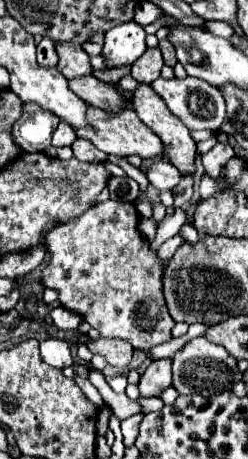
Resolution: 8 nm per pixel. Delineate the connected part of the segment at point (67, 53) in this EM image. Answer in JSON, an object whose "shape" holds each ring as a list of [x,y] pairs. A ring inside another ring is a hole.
{"shape":[[[61,43],[61,45],[57,45],[57,53],[59,53],[57,69],[67,79],[75,79],[75,77],[83,77],[83,75],[93,73],[93,67],[89,63],[89,55],[81,47],[75,47],[71,43]]]}

